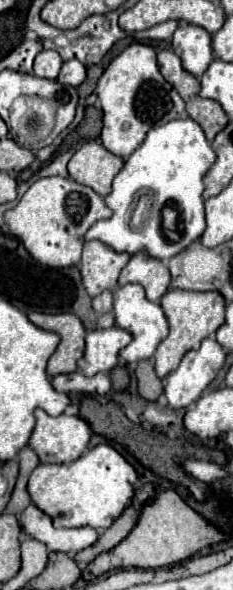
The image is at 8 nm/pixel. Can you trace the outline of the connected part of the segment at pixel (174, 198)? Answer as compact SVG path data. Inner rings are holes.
M179 118L179 120L171 120L159 128L151 128L147 132L147 138L143 140L143 144L127 158L125 166L121 168L121 172L113 178L113 186L111 192L105 196L105 204L113 210L113 215L109 220L101 220L96 222L85 232L83 240L99 240L103 244L107 244L109 248L113 248L115 252L127 252L127 254L137 254L137 252L145 252L149 258L157 258L157 260L169 260L177 254L181 254L183 250L187 250L193 242L197 242L205 230L205 200L203 200L203 178L209 172L209 168L215 162L215 152L211 148L211 144L207 142L201 126L191 120L191 118ZM137 192L151 192L155 196L153 206L151 206L151 216L147 220L145 226L141 226L139 230L131 230L129 222L131 222L131 212L133 212L133 200L137 196Z

